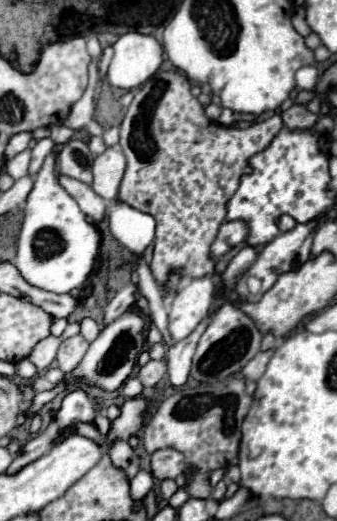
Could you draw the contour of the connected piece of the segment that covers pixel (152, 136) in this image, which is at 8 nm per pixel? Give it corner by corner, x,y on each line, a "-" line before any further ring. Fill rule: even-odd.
157,71
147,83
143,83
135,91
135,99
121,123
119,147
127,157
127,169
119,187
119,199
155,217
157,233
151,271
153,277
161,283
165,283
171,269
179,269
183,277
205,277
213,273
215,261
209,257
209,245
213,243
217,229
223,223
225,203
231,199
235,187
239,187
239,177
249,173
247,159
271,143
271,139
283,127
283,121
281,115
273,115
265,121
253,123
251,127
213,129
213,137
209,127
211,121
207,119
203,105
199,105
199,101
193,97
189,79
175,71

